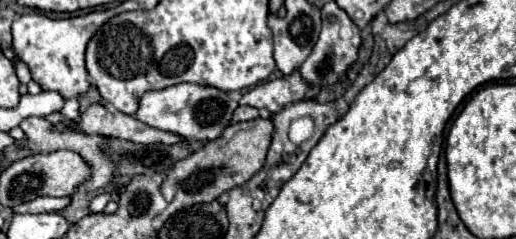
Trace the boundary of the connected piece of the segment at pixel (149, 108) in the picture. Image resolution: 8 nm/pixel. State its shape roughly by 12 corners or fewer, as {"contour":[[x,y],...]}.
{"contour":[[145,92],[135,118],[205,142],[231,124],[235,92]]}

